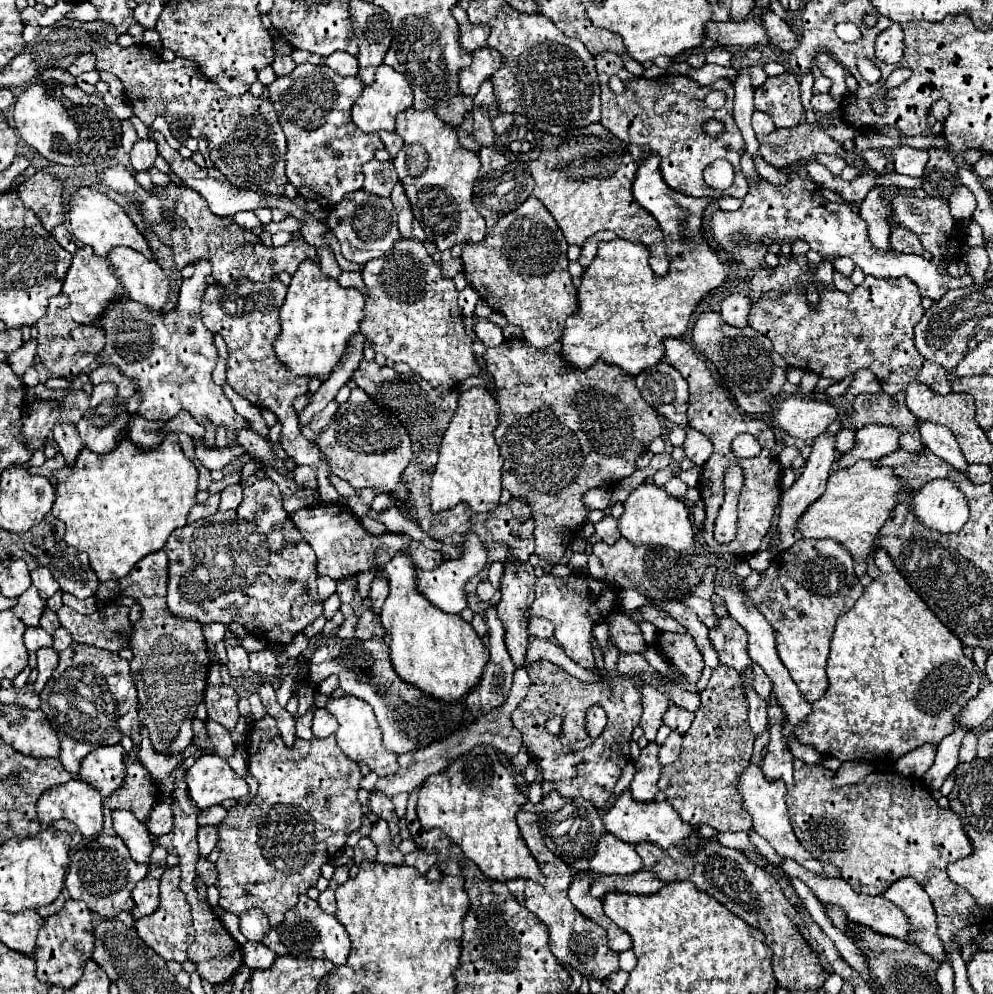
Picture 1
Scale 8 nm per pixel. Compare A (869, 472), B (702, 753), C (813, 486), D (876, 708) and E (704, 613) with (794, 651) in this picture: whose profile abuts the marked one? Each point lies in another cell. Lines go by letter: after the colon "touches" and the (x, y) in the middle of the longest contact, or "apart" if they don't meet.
A: touches (841, 545)
B: apart
C: touches (790, 546)
D: touches (830, 641)
E: apart

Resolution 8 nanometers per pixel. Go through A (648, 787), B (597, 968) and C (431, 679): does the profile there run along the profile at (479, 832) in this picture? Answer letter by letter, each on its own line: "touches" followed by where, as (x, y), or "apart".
A: apart
B: touches (529, 852)
C: apart

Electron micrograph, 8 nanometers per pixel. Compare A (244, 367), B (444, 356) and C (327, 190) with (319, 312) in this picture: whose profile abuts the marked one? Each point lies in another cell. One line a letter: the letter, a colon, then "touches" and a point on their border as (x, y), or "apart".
A: touches (277, 337)
B: touches (363, 315)
C: apart

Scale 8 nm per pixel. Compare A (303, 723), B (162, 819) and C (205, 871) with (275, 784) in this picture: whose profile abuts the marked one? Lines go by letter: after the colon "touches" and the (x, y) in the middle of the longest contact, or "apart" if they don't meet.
A: touches (304, 738)
B: apart
C: touches (218, 873)

